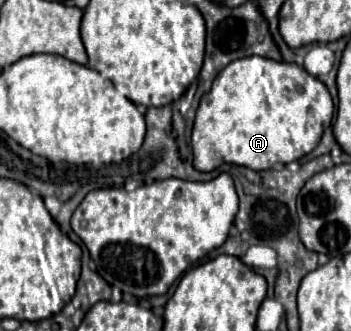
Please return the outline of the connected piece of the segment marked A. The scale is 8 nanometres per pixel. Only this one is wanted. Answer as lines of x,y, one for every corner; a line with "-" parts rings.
260,55
236,59
216,75
212,89
200,99
192,131
194,167
198,171
214,171
222,163
234,163
262,171
270,169
274,163
298,161
316,147
324,129
330,125
332,115
334,101
328,87
314,75
308,75
304,67

